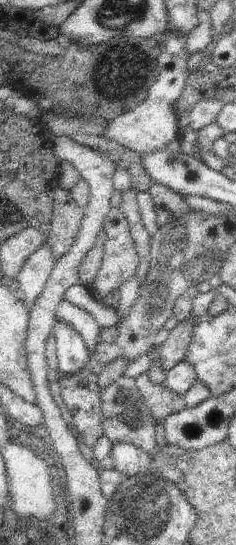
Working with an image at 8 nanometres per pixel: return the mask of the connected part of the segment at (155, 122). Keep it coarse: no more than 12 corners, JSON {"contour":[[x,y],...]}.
{"contour":[[167,34],[159,77],[103,135],[144,155],[181,138],[189,35]]}

